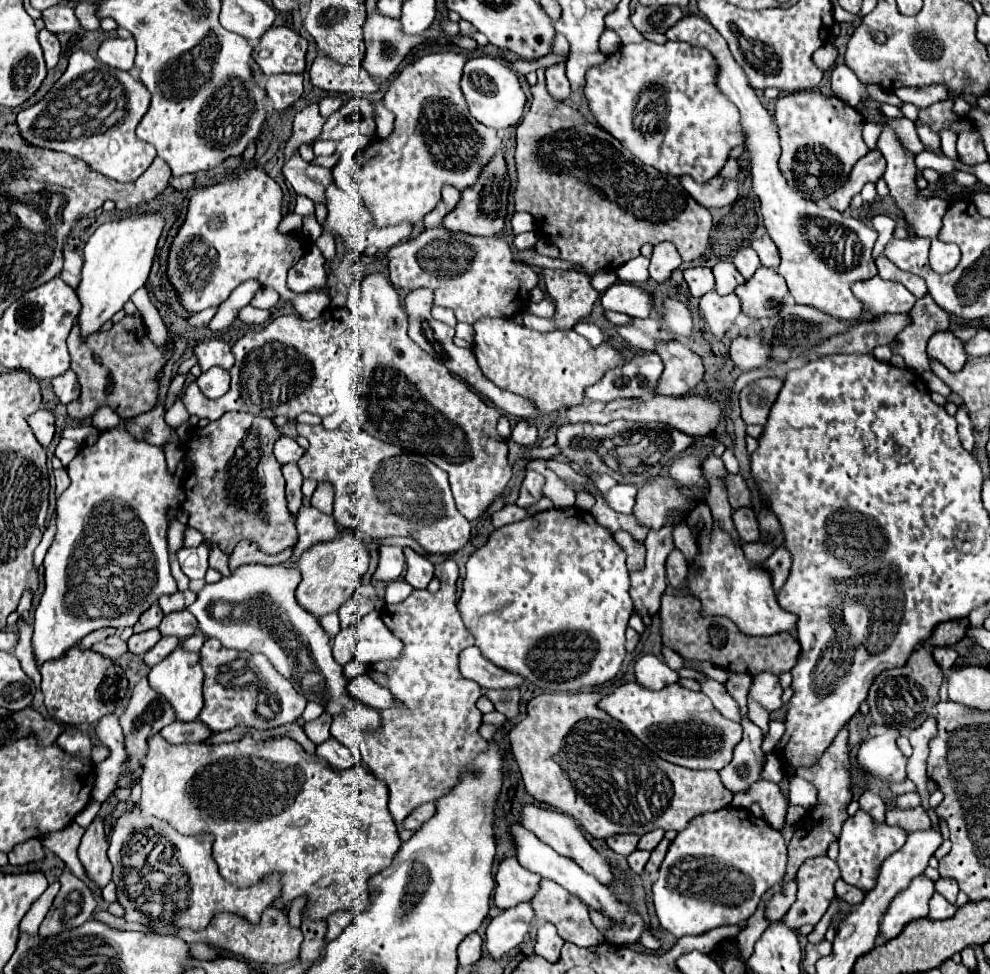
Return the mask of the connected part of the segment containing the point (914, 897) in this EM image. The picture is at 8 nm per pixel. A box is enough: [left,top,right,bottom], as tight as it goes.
[880,875,934,941]

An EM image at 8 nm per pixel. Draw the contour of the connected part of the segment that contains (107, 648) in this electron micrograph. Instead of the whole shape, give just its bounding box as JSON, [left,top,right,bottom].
[90,633,128,661]

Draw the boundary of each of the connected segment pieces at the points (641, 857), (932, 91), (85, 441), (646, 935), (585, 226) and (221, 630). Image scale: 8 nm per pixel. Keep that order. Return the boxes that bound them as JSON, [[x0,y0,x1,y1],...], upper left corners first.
[[628,849,650,873],[894,85,948,107],[62,425,102,447],[640,932,661,953],[514,77,712,331],[188,565,382,731]]

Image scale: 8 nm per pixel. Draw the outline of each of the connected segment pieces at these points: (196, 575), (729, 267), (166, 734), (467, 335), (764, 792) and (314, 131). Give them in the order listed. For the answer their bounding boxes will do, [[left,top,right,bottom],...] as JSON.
[[176,545,208,579],[712,261,744,295],[162,721,210,743],[456,323,474,349],[732,781,788,829],[286,105,324,157]]

